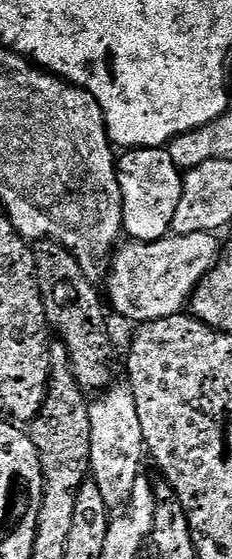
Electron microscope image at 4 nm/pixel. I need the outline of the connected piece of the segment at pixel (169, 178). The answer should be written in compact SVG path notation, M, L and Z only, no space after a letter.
M152 145L149 147L136 147L119 156L117 160L117 173L119 175L119 187L123 195L123 232L134 241L154 242L169 234L172 226L174 212L177 210L178 202L182 197L184 186L182 171L174 163L167 148Z

